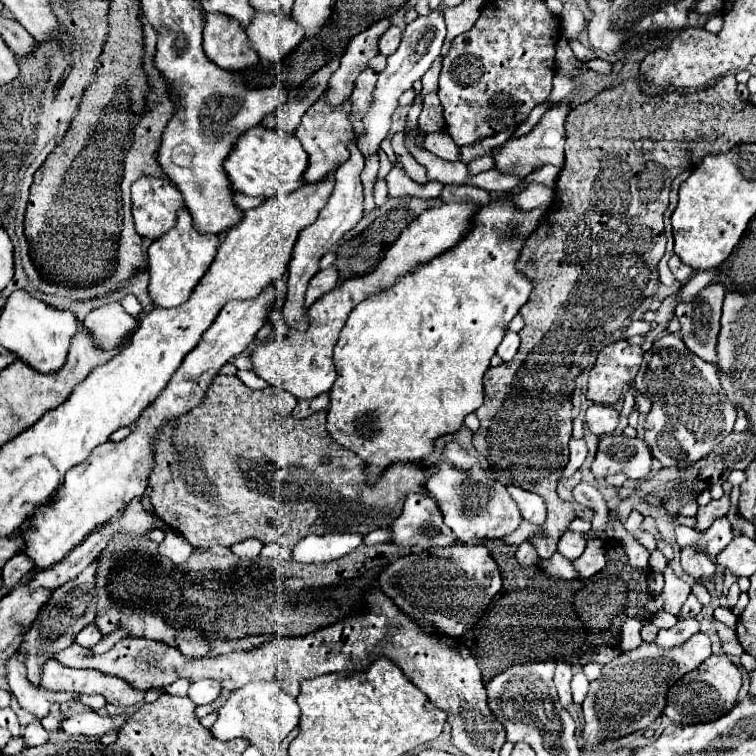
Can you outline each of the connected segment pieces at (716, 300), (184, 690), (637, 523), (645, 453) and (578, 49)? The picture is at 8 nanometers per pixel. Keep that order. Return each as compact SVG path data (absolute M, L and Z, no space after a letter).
M709 283L693 301L679 303L675 307L675 319L681 325L679 333L683 343L707 363L717 363L715 341L719 333L723 297L725 283Z
M177 679L175 683L167 685L163 691L171 693L171 695L187 695L189 689L191 689L191 685L193 685L193 681L189 681L189 679Z
M633 511L633 513L629 515L629 519L627 519L627 523L625 523L625 529L627 529L641 545L645 545L645 547L649 547L649 549L655 549L655 539L651 537L651 533L647 533L647 531L643 529L643 515L641 515L639 511Z
M605 435L599 439L597 455L591 465L595 479L625 473L629 479L645 479L651 471L651 451L641 439Z
M571 39L571 41L569 41L569 45L579 61L589 61L597 58L593 49L585 47L581 41L575 41L575 39Z

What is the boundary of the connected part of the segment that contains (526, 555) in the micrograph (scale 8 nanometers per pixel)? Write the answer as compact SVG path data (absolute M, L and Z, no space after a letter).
M526 542L518 546L515 558L521 566L536 565L539 561L535 549Z

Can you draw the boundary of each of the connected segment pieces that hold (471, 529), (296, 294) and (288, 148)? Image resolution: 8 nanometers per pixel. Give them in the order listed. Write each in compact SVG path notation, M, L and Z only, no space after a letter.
M437 461L427 473L427 495L431 495L445 519L445 525L455 533L457 541L461 543L479 543L483 539L501 539L515 531L521 523L519 509L515 501L509 497L507 489L497 483L495 479L487 479L481 471L473 469L461 469L455 465L449 465L447 461Z
M349 141L347 149L349 149L351 155L335 171L335 187L333 187L333 193L331 193L327 205L323 207L323 211L319 213L315 223L311 223L307 229L303 229L299 233L299 239L297 239L297 243L293 247L293 253L291 253L291 263L289 263L289 295L287 295L287 303L283 307L283 317L285 317L289 327L295 327L299 331L307 329L307 311L303 309L303 297L305 297L305 289L307 289L309 279L319 271L321 255L331 245L335 245L363 217L363 183L361 183L363 155L355 147L355 141Z
M255 125L237 139L223 161L223 167L235 193L255 197L271 197L275 193L287 195L301 187L301 175L307 169L307 153L293 133L281 133L277 129Z

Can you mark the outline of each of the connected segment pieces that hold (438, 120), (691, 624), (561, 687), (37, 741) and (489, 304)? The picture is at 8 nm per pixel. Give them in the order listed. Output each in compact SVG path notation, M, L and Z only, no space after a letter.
M435 93L427 95L417 125L419 125L419 131L423 131L423 133L433 133L433 131L443 131L445 129L443 107L441 107L441 103L439 103Z
M685 619L681 623L677 623L675 627L671 629L661 629L655 637L655 645L661 645L661 647L675 647L675 645L681 645L685 643L691 635L695 635L699 631L699 623L695 619Z
M557 661L555 663L555 687L557 687L559 701L561 701L563 707L569 707L573 703L571 687L569 687L571 675L573 675L573 667L567 661Z
M35 719L35 721L31 721L31 723L25 727L23 739L25 739L27 747L35 747L35 745L43 745L43 743L47 743L47 741L49 741L49 733L43 729L41 721Z
M489 193L491 201L485 203L483 207L479 207L477 215L471 219L471 227L465 233L465 237L451 249L447 249L445 253L441 253L439 257L417 265L417 269L413 269L411 273L405 273L399 277L399 281L389 287L389 289L379 289L379 293L373 293L371 297L367 297L363 303L359 303L349 319L347 325L343 327L339 341L335 345L335 367L337 367L337 381L333 385L333 389L329 391L331 403L329 403L329 411L327 411L327 431L331 433L331 437L343 445L345 449L357 453L365 463L369 463L369 477L367 481L373 483L375 477L381 473L381 469L385 469L387 465L395 463L395 461L405 461L405 463L417 463L423 457L427 457L433 451L433 441L439 435L445 433L455 433L461 429L465 415L477 411L483 405L483 397L485 397L485 389L483 389L483 375L489 369L489 359L495 355L497 345L501 343L501 339L507 333L507 327L511 323L511 319L519 313L521 305L529 299L529 293L533 291L533 283L531 279L527 279L519 269L517 269L517 261L521 257L521 251L527 243L527 239L531 237L531 233L535 231L535 227L539 225L539 219L545 215L547 205L535 207L531 211L523 211L513 199L507 197L507 193Z

